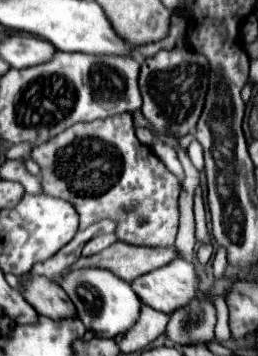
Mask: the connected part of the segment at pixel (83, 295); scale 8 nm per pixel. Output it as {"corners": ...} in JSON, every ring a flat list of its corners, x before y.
{"corners":[[84,268,84,270,74,270,66,274,66,278,60,282,60,286,66,290,70,300,76,306,76,314,86,326,86,330,94,332,94,336,102,338,114,338,122,332,128,332,140,312,140,300,130,288,128,282,120,280,118,276,110,274,108,270,98,270,98,268]]}

